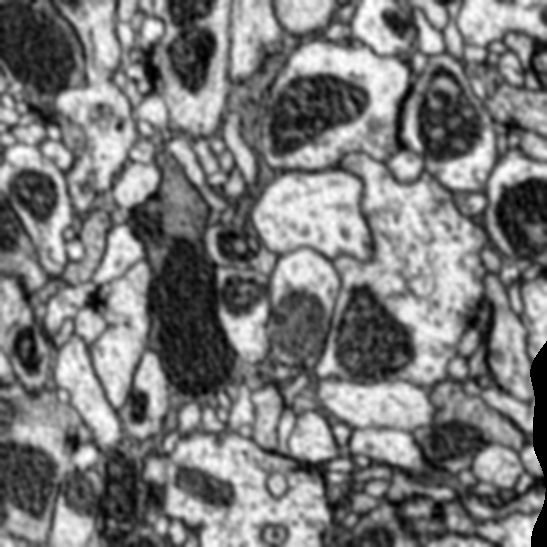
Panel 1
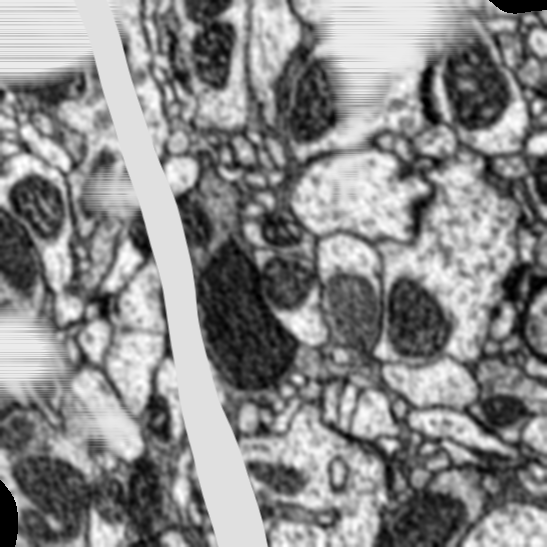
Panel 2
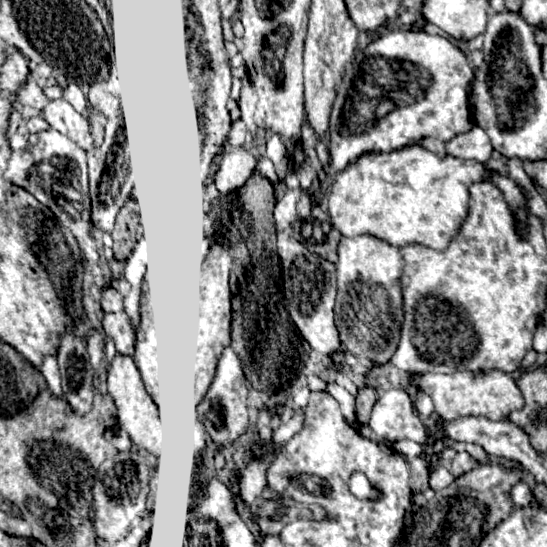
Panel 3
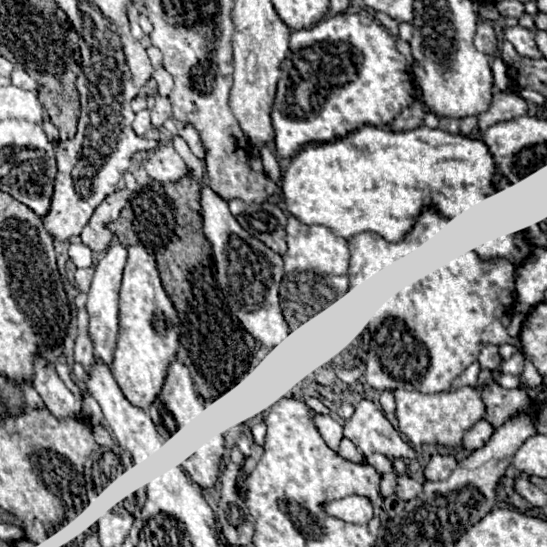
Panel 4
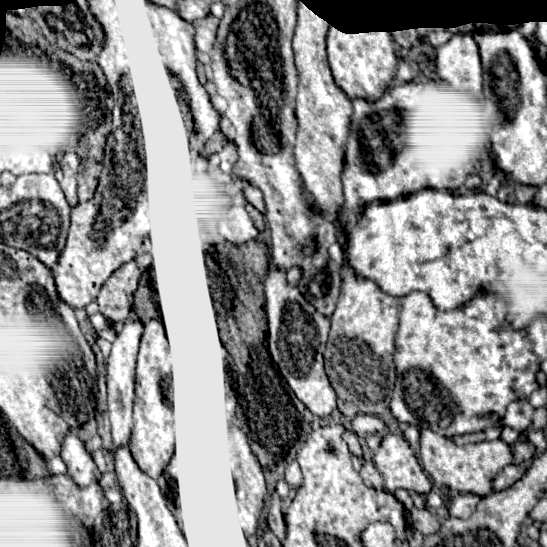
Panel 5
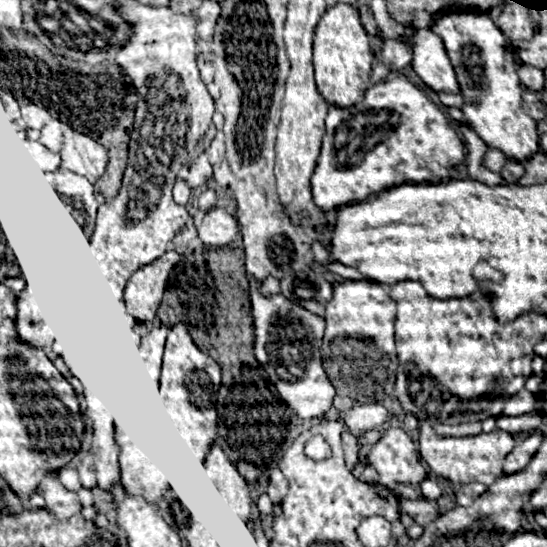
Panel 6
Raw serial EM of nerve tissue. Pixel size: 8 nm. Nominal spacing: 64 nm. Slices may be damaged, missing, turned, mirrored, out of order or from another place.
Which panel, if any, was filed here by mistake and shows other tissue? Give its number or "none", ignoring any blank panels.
none

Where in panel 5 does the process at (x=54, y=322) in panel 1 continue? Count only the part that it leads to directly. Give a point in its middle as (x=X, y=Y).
(x=33, y=214)

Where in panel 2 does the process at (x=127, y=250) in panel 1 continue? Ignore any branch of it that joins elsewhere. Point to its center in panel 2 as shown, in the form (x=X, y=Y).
(x=130, y=257)

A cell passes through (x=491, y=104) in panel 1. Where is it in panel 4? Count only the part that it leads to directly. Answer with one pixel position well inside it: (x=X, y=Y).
(x=544, y=76)

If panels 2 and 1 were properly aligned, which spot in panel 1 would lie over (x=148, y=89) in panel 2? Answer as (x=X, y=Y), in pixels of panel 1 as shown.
(x=120, y=94)

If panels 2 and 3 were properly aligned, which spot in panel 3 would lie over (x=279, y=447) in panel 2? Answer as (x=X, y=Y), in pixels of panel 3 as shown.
(x=293, y=446)

